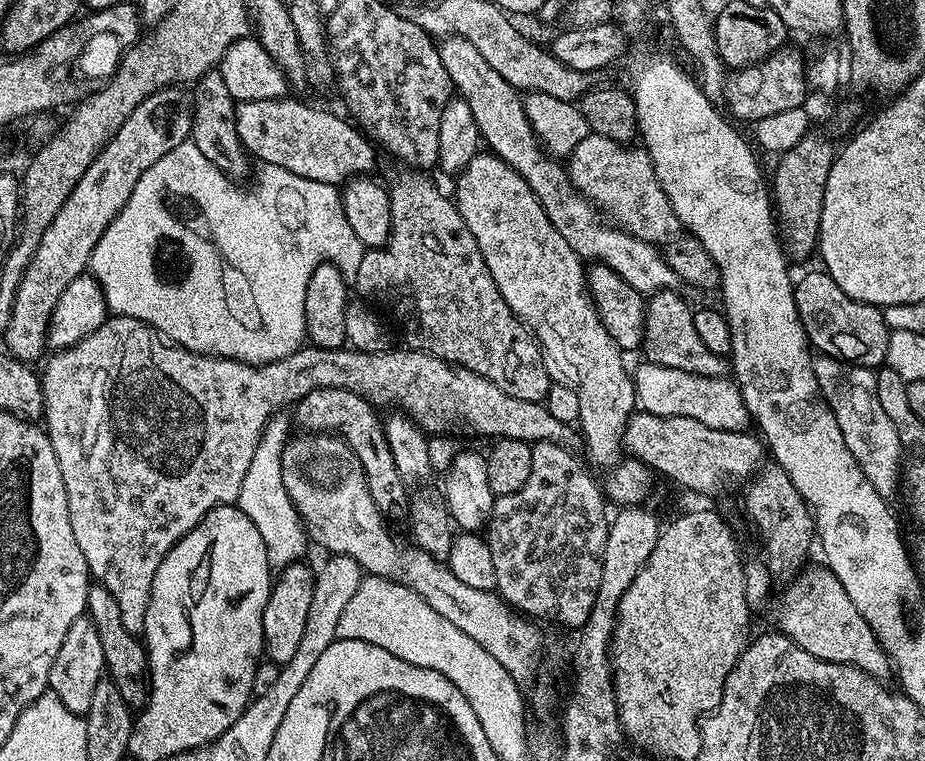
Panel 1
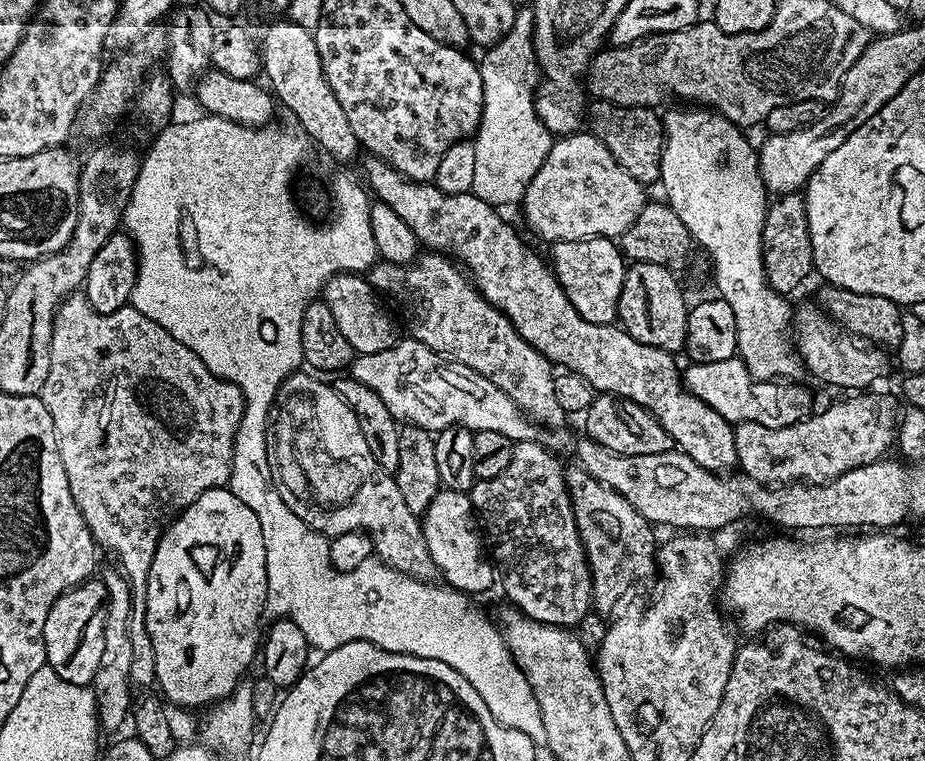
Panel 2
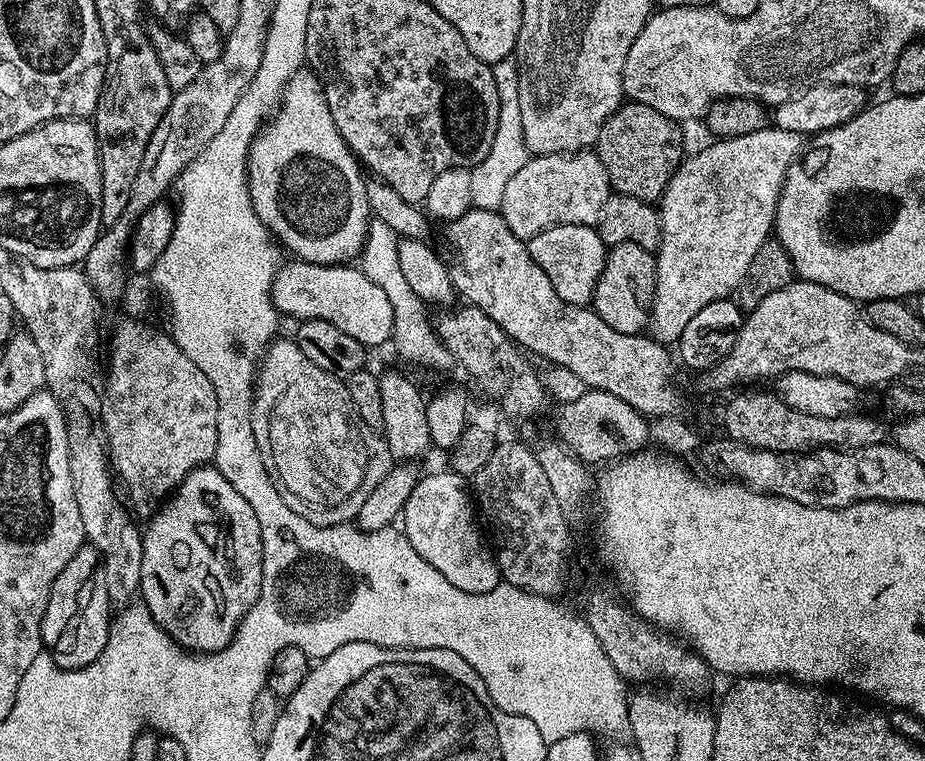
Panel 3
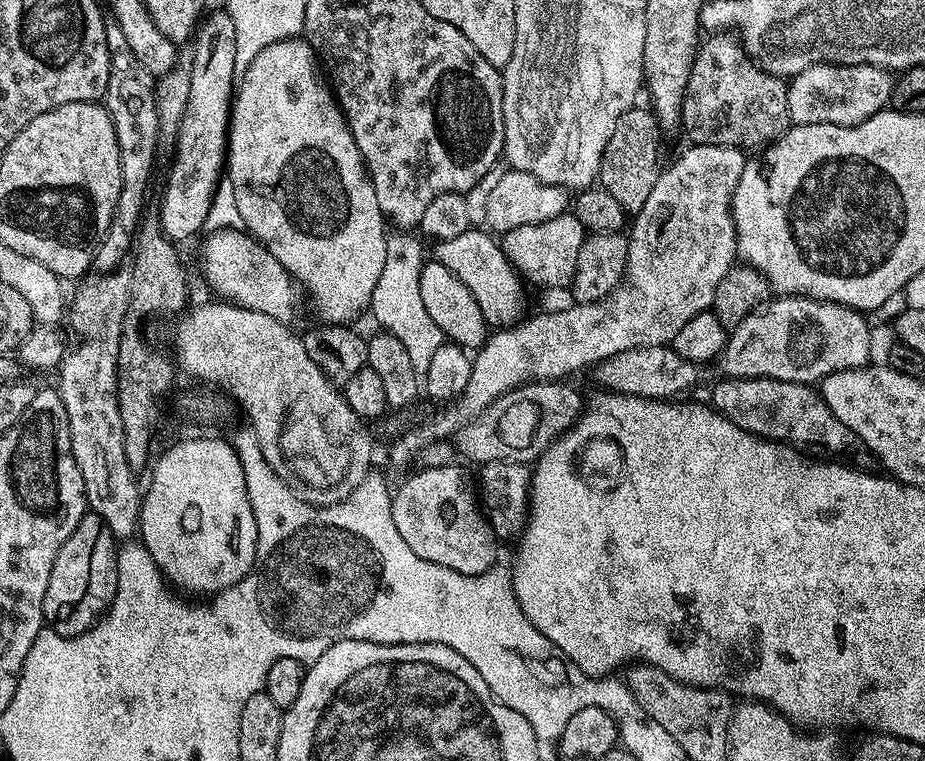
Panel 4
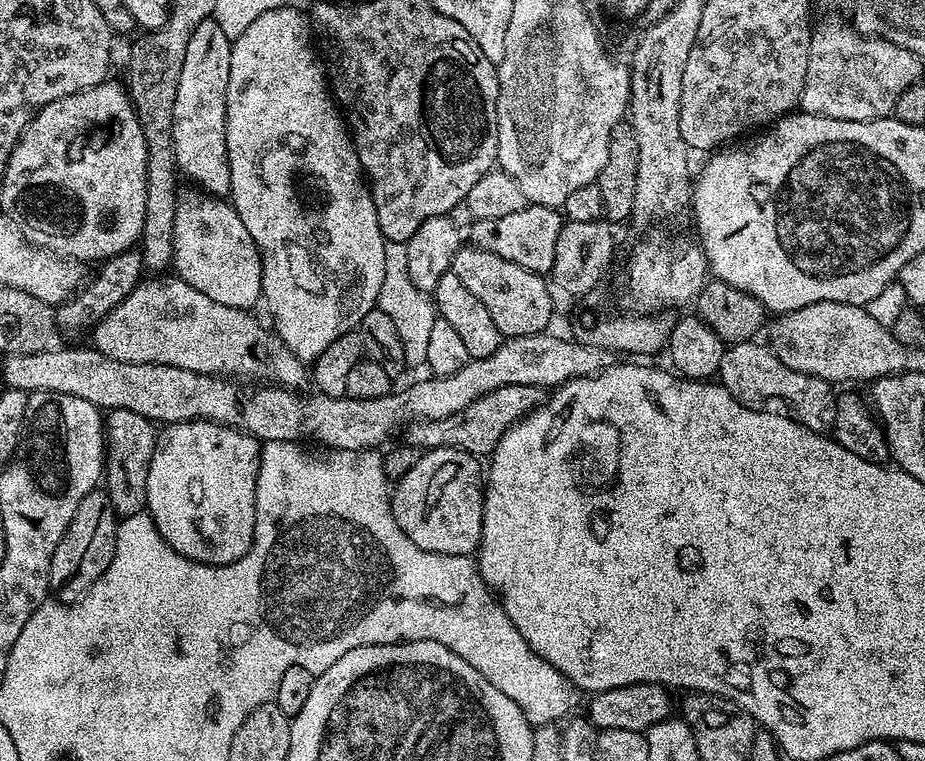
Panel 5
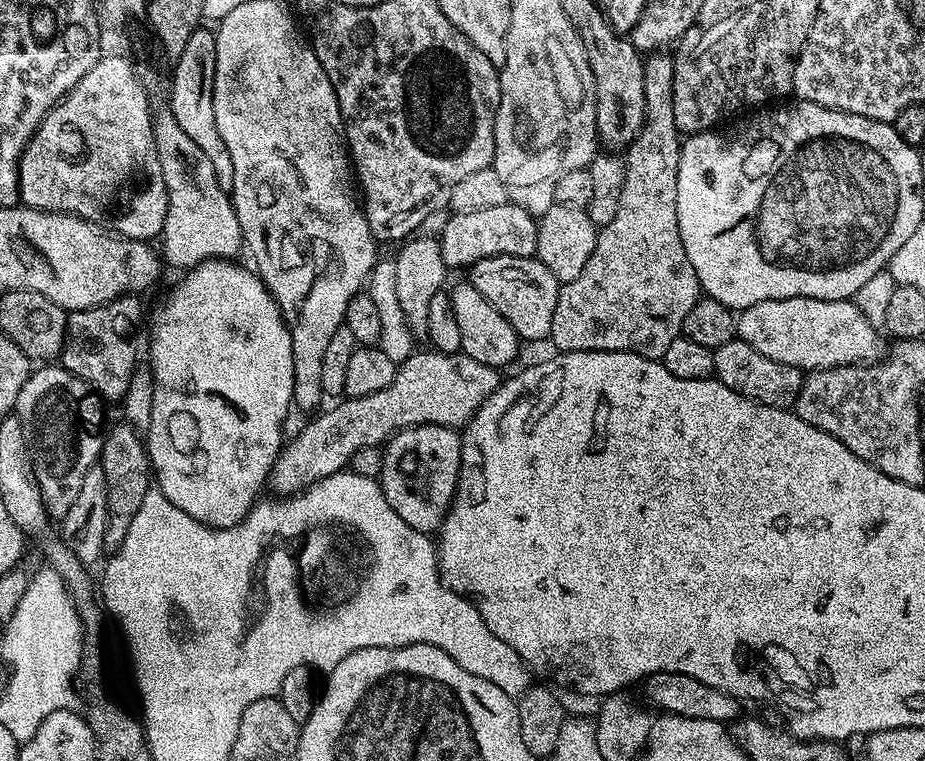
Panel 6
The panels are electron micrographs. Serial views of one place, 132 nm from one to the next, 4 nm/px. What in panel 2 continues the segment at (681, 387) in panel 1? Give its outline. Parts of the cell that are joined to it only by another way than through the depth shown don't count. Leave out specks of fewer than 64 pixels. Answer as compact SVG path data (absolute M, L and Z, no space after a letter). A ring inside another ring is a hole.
M739 358L722 362L689 363L687 367L683 369L682 379L688 392L710 406L710 410L716 410L733 426L742 422L758 422L762 426L781 428L795 424L809 415L812 396L800 382L755 380Z

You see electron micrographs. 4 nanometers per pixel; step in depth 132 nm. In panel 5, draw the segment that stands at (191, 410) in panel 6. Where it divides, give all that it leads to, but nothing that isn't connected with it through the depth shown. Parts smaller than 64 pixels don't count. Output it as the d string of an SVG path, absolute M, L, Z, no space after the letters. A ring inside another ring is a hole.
M183 420L181 424L170 424L159 429L154 454L150 458L150 470L146 474L146 511L156 523L156 528L162 534L162 538L170 547L178 550L178 554L196 560L205 566L215 566L241 560L250 550L256 525L256 475L260 469L261 447L261 441L257 440L255 436L249 435L239 428L216 424L212 420Z

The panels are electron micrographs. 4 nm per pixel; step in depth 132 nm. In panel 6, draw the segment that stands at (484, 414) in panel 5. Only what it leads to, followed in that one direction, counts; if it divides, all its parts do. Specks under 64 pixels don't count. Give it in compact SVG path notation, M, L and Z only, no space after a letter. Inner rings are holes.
M416 350L406 357L386 390L341 399L333 403L336 405L329 412L321 411L312 418L317 420L310 421L293 440L291 437L281 447L280 456L272 467L270 488L276 491L273 493L287 498L322 478L343 472L356 451L366 446L380 448L403 428L437 424L463 429L482 402L486 402L502 383L501 373L482 362L474 362L465 352L427 351Z

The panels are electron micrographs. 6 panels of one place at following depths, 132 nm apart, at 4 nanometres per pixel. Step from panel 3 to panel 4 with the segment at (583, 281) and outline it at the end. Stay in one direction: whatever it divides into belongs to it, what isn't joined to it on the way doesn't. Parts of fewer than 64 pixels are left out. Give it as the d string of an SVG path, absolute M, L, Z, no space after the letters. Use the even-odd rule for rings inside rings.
M567 211L544 222L514 226L499 237L498 243L508 261L530 284L532 282L545 284L548 288L567 289L576 273L578 250L582 250L585 235L582 222L578 222L578 218L571 211Z

